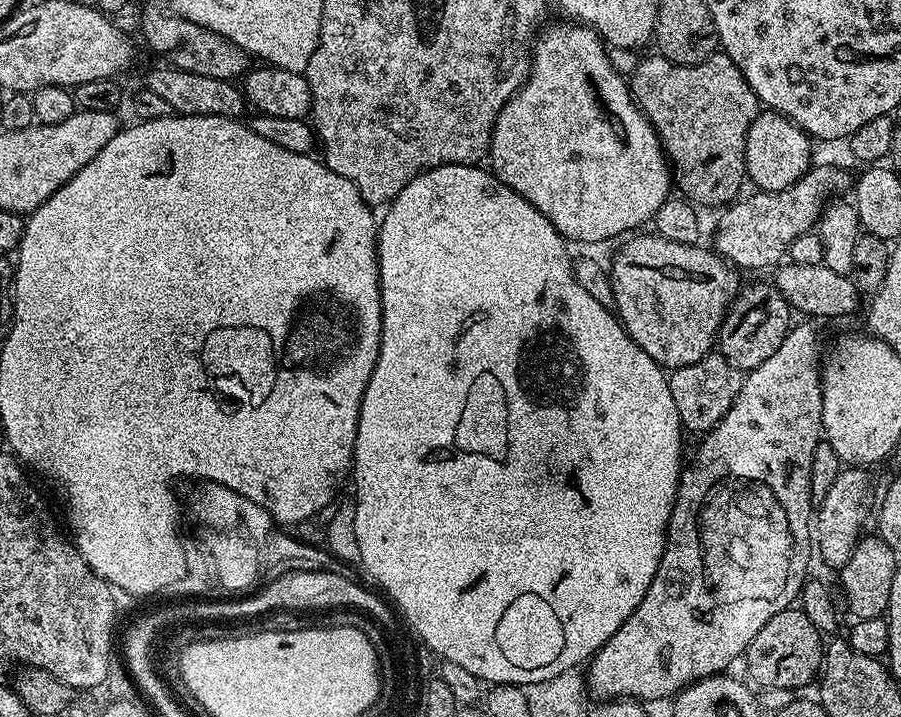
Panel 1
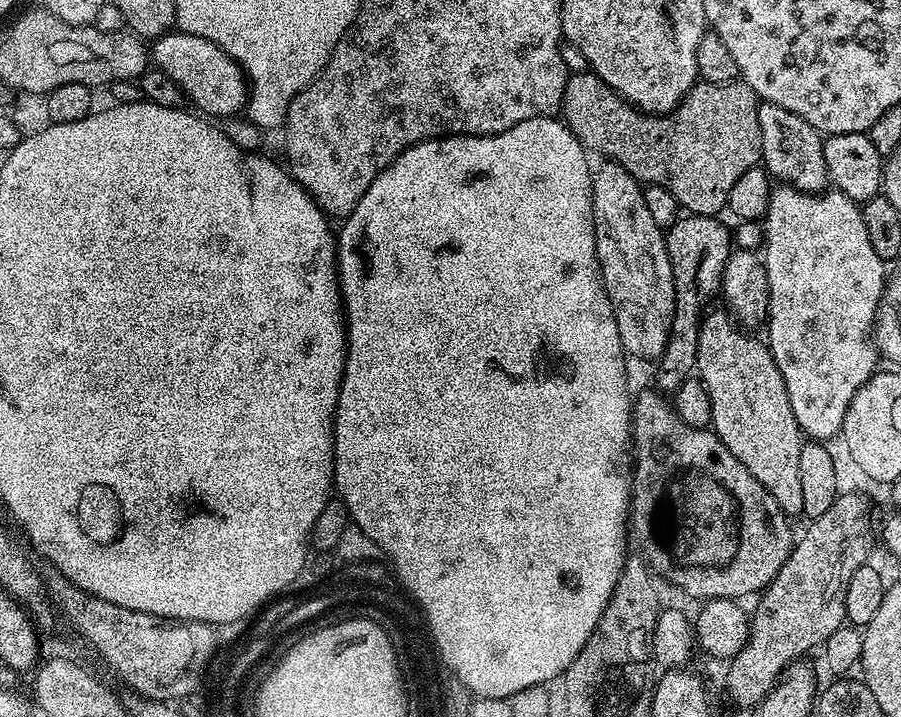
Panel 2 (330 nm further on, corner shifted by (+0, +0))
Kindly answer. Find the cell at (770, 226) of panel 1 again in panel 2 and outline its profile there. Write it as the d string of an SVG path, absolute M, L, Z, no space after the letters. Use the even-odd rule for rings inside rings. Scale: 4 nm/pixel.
M681 215L666 232L673 286L676 291L676 309L673 312L672 331L656 365L655 387L664 394L674 394L682 382L696 372L698 334L704 303L722 288L722 277L728 257L734 251L734 236L716 216Z

